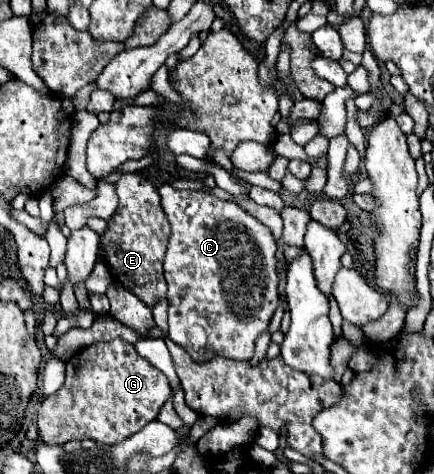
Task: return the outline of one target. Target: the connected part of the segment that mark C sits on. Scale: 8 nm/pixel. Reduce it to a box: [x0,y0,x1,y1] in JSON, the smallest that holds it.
[158,183,277,361]

